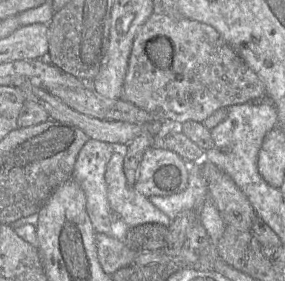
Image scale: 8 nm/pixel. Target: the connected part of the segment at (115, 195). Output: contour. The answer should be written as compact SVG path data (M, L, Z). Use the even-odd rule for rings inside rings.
M127 146L116 147L105 171L107 197L112 212L126 227L157 223L168 228L172 220L156 208L147 197L127 184L123 169Z

